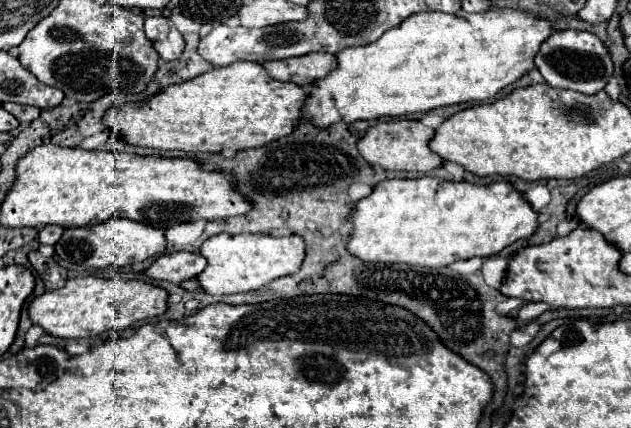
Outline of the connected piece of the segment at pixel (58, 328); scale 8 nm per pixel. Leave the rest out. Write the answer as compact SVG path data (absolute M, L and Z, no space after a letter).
M77 277L67 279L61 289L45 291L27 307L33 325L39 325L45 333L65 339L93 337L103 331L123 331L131 323L151 319L167 309L167 293L161 287L153 287L141 281L121 281L119 277Z

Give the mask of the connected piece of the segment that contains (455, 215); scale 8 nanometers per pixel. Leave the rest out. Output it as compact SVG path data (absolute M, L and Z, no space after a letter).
M439 177L421 179L389 179L373 187L371 195L355 203L351 217L353 231L347 241L347 251L363 261L379 263L407 263L429 269L445 267L459 259L491 257L517 239L527 239L537 229L537 211L521 197L521 193L507 181L489 185L475 185L469 181L443 181Z

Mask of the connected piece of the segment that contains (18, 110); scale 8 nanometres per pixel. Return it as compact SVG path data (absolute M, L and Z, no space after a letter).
M5 101L3 107L5 107L11 115L15 115L21 123L31 123L31 121L35 121L35 119L41 115L41 109L37 109L37 107L17 105L17 103L11 103L11 101Z

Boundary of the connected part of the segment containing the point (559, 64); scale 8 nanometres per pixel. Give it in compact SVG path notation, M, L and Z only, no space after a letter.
M575 29L551 33L551 37L541 43L541 49L535 57L535 67L541 71L543 79L549 85L581 91L585 95L595 95L597 91L601 91L613 73L613 63L603 41L597 39L593 33Z

